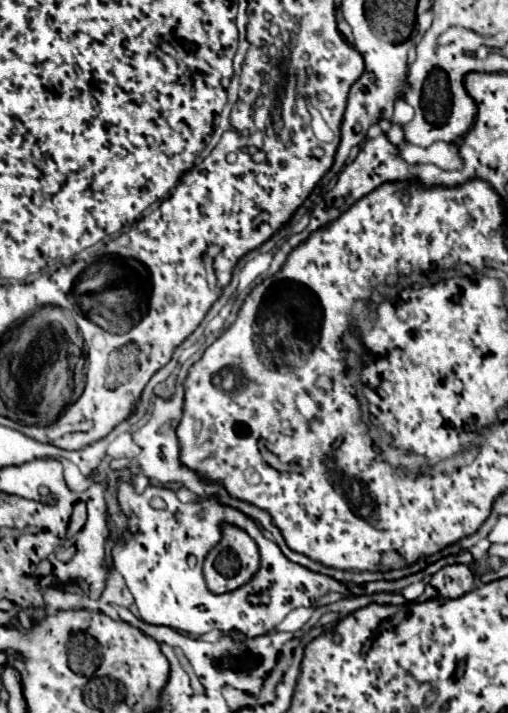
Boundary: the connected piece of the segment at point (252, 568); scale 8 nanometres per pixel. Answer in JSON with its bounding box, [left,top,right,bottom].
[203,524,259,594]

